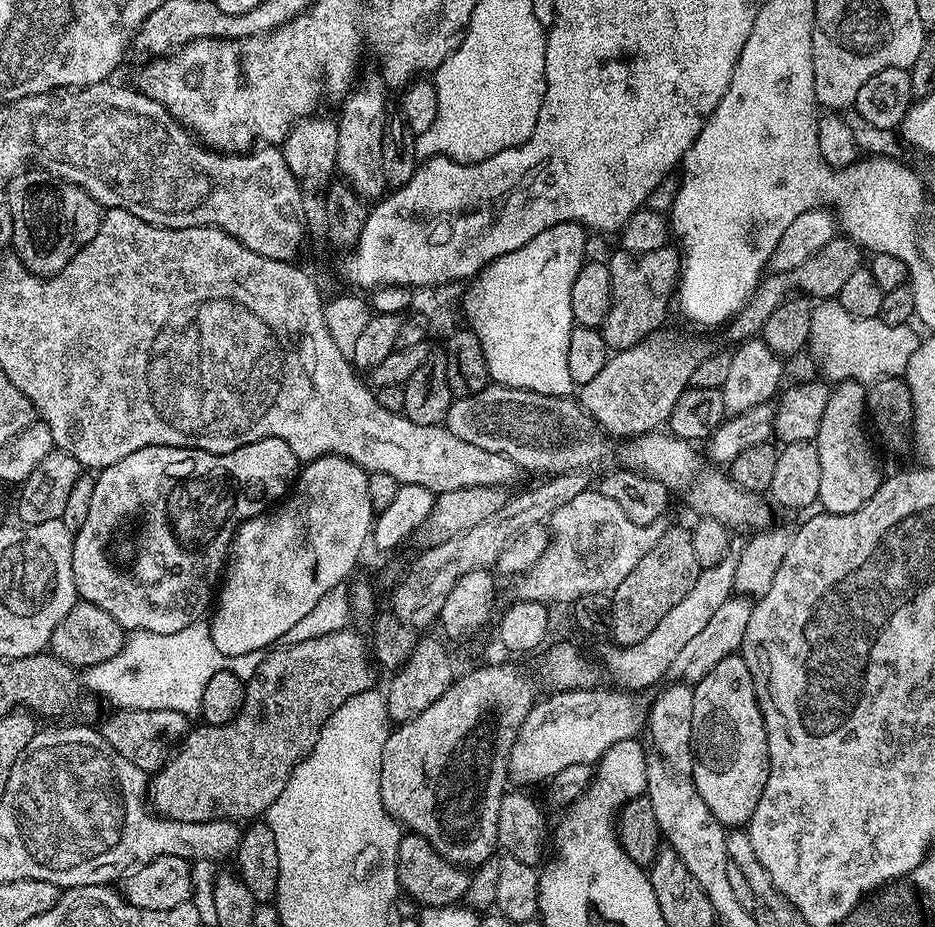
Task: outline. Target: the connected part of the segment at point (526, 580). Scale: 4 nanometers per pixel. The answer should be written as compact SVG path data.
M599 490L578 494L578 498L558 506L550 521L550 539L542 558L515 581L515 599L533 604L571 605L586 594L611 594L650 554L654 542L663 534L665 525L630 522L619 506Z

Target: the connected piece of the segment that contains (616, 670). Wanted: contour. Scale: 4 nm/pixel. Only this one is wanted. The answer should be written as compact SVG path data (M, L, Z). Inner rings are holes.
M728 554L717 565L701 570L694 586L686 590L686 598L682 598L678 606L673 606L662 617L662 622L658 622L658 626L654 626L654 630L650 630L650 634L642 638L642 642L611 646L612 648L605 650L604 668L620 683L617 685L627 686L629 689L648 688L667 675L668 667L674 662L674 657L682 651L682 646L686 646L690 638L695 638L706 627L706 622L710 622L710 617L718 611L722 602L734 595L736 559L735 555Z

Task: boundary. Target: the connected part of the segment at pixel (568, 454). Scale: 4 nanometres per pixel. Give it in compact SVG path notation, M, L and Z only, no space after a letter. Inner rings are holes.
M489 382L474 394L453 399L446 426L455 436L462 438L462 442L470 442L470 446L482 446L482 450L510 458L517 469L544 472L540 474L559 474L575 468L587 469L588 464L594 463L604 452L605 437L595 427L592 429L588 425L589 417L584 417L580 411L581 405L572 396L547 396L525 388L511 388L505 384Z

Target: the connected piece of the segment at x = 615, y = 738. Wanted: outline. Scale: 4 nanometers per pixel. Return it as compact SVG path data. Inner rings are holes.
M589 686L586 688L574 688L571 690L556 690L545 698L537 699L536 703L533 704L530 714L526 714L526 722L522 722L522 726L518 730L518 738L514 738L514 746L510 750L510 758L508 759L508 774L513 781L517 780L517 785L528 786L524 784L536 784L541 780L541 782L547 782L551 780L554 774L558 774L558 770L566 770L566 766L578 766L579 764L590 764L595 765L604 755L606 750L610 750L610 746L614 746L614 742L622 742L623 740L631 740L637 735L636 731L641 730L643 724L645 723L646 716L640 708L636 705L636 700L624 690L616 690L620 692L607 692L604 688L596 688L597 686Z

